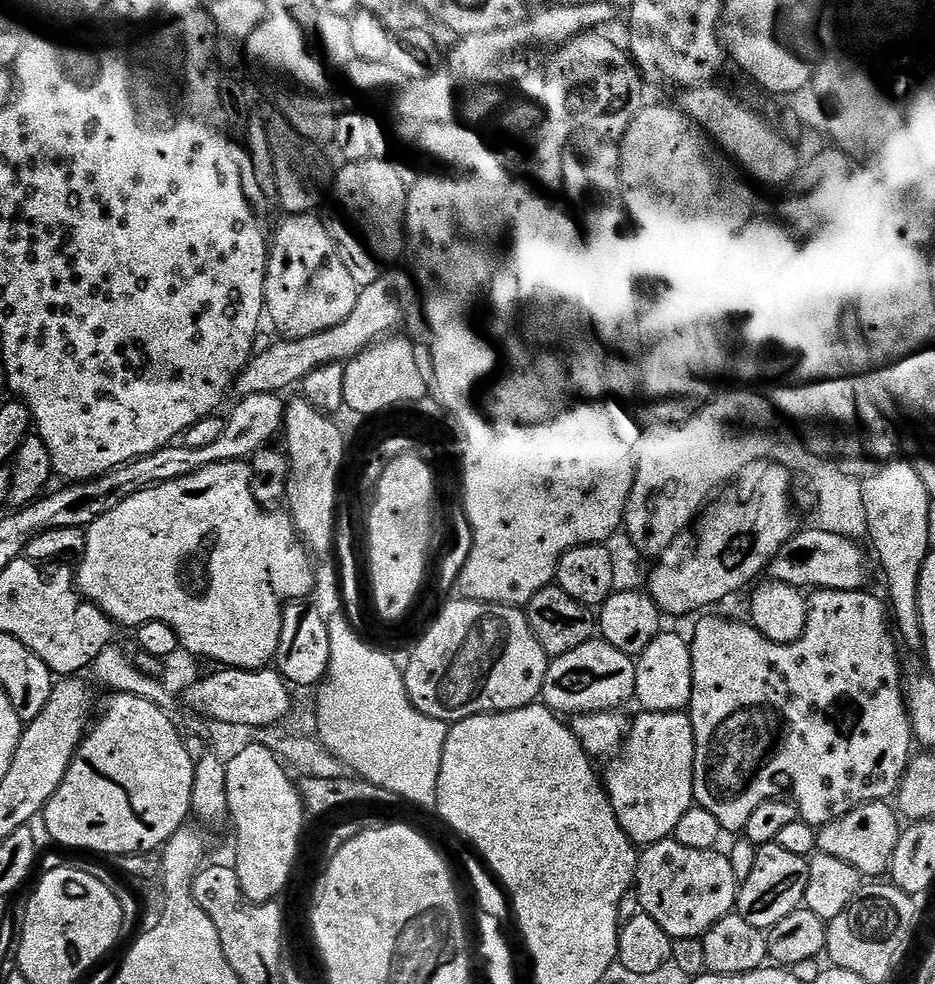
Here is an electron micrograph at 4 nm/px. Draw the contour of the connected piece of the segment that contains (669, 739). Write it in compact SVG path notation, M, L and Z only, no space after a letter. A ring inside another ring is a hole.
M644 712L640 714L640 717L632 724L632 729L627 729L626 735L623 737L620 751L617 755L611 757L607 761L604 776L602 772L602 788L608 797L608 805L612 809L612 815L615 816L615 822L619 828L621 828L625 835L633 845L647 846L650 844L657 844L663 840L669 839L675 833L678 822L682 822L682 818L687 812L692 811L694 807L694 801L692 795L694 794L694 736L692 734L692 721L684 712Z

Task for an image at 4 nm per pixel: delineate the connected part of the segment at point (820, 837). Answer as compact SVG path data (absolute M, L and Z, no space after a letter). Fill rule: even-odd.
M884 802L864 804L853 812L848 812L832 823L819 829L816 837L817 849L830 859L837 859L840 863L859 872L861 877L880 876L889 871L894 858L894 850L900 841L901 825L896 825L889 805Z

